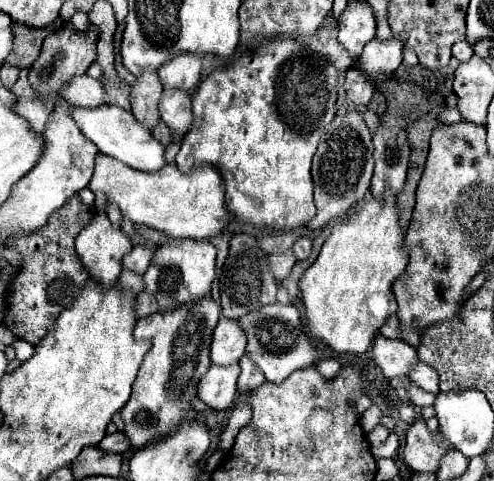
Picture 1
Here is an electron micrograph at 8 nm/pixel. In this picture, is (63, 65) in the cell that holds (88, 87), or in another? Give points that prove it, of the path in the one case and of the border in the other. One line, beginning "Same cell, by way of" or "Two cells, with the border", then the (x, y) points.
Two cells, with the border (62, 99), (60, 94), (61, 89), (64, 86), (66, 86), (66, 84), (69, 83), (71, 79), (74, 79), (79, 75), (86, 74)

